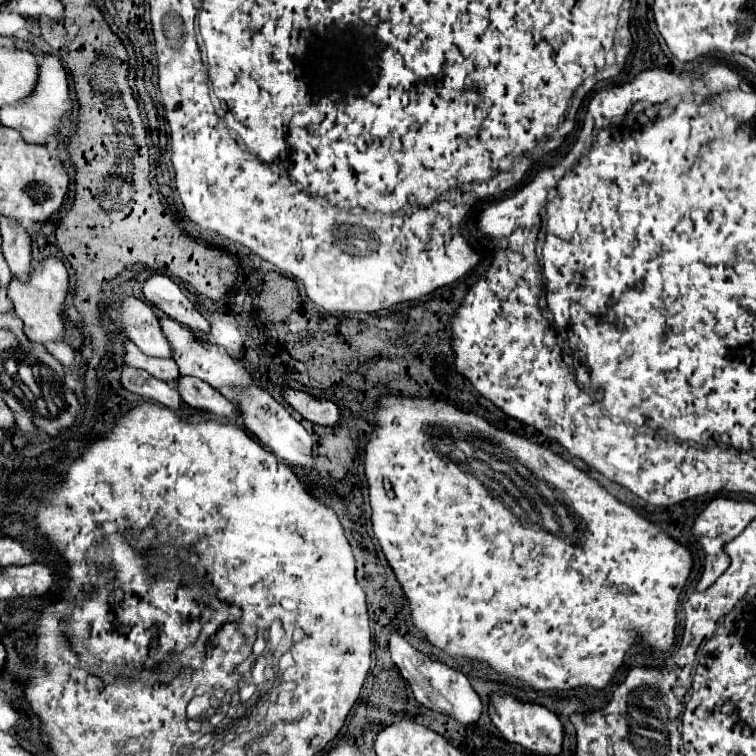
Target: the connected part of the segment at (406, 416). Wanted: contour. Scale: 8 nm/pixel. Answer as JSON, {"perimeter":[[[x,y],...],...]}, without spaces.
{"perimeter":[[[387,395],[377,403],[375,423],[377,429],[365,447],[365,473],[369,481],[369,501],[373,507],[373,533],[407,595],[415,627],[423,631],[433,645],[449,655],[487,663],[493,671],[505,675],[505,679],[499,679],[505,685],[533,687],[539,691],[565,691],[573,687],[603,689],[623,663],[623,655],[631,645],[643,641],[661,653],[671,649],[675,639],[677,601],[691,573],[693,557],[665,531],[637,515],[629,505],[615,499],[593,477],[577,469],[573,463],[537,443],[509,431],[495,429],[485,419],[459,411],[453,403]]]}

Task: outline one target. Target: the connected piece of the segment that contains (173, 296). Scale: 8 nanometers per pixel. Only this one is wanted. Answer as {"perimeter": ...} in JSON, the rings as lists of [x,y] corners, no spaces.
{"perimeter":[[[151,275],[145,279],[143,293],[147,301],[161,311],[165,311],[171,319],[179,321],[181,325],[193,329],[193,331],[209,331],[209,321],[195,309],[195,305],[185,297],[185,293],[179,289],[177,283],[173,283],[165,275]]]}

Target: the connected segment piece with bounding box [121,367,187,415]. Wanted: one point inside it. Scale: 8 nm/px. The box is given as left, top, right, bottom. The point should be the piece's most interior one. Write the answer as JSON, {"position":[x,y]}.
{"position":[137,381]}

